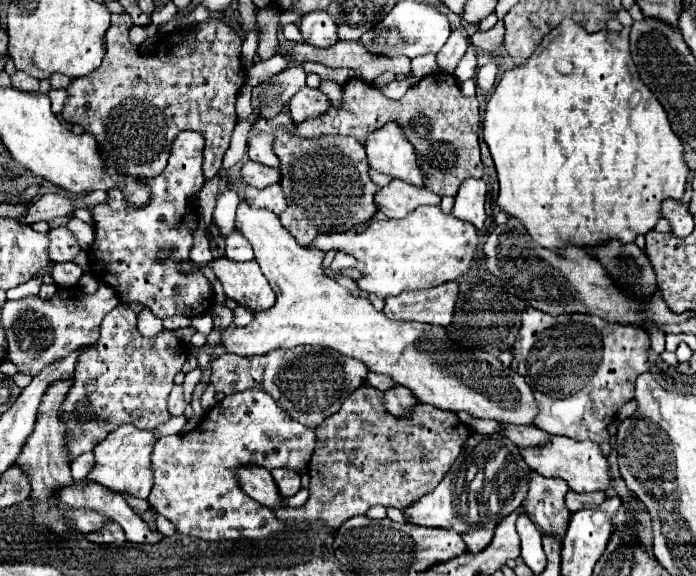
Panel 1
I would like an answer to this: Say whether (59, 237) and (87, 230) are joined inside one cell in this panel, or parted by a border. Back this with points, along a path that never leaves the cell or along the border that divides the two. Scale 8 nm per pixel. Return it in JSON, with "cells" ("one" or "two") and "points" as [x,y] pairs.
{"cells":"two","points":[[66,227],[69,227],[69,229],[73,231],[73,235],[76,237],[77,243],[79,244],[79,247],[81,249]]}

